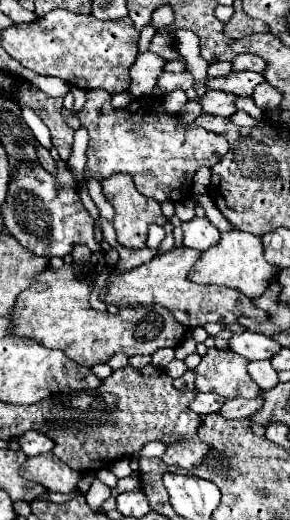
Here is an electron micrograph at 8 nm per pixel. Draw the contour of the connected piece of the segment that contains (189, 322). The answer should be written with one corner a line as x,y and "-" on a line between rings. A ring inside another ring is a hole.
175,247
171,253
155,255
149,263
135,267
127,273
111,273
109,277
109,293
105,297
107,303
113,303
117,307
125,305
137,305
137,303
147,303
147,305
165,305
175,313
175,319
185,325
185,327
199,327
209,321
225,321
233,323
237,321
239,315
249,315
255,317
259,311
251,307
251,299
243,297
237,289
227,289
227,287
217,287
217,285
197,285
189,281
189,271
191,265
201,257
201,251
187,249
187,247

